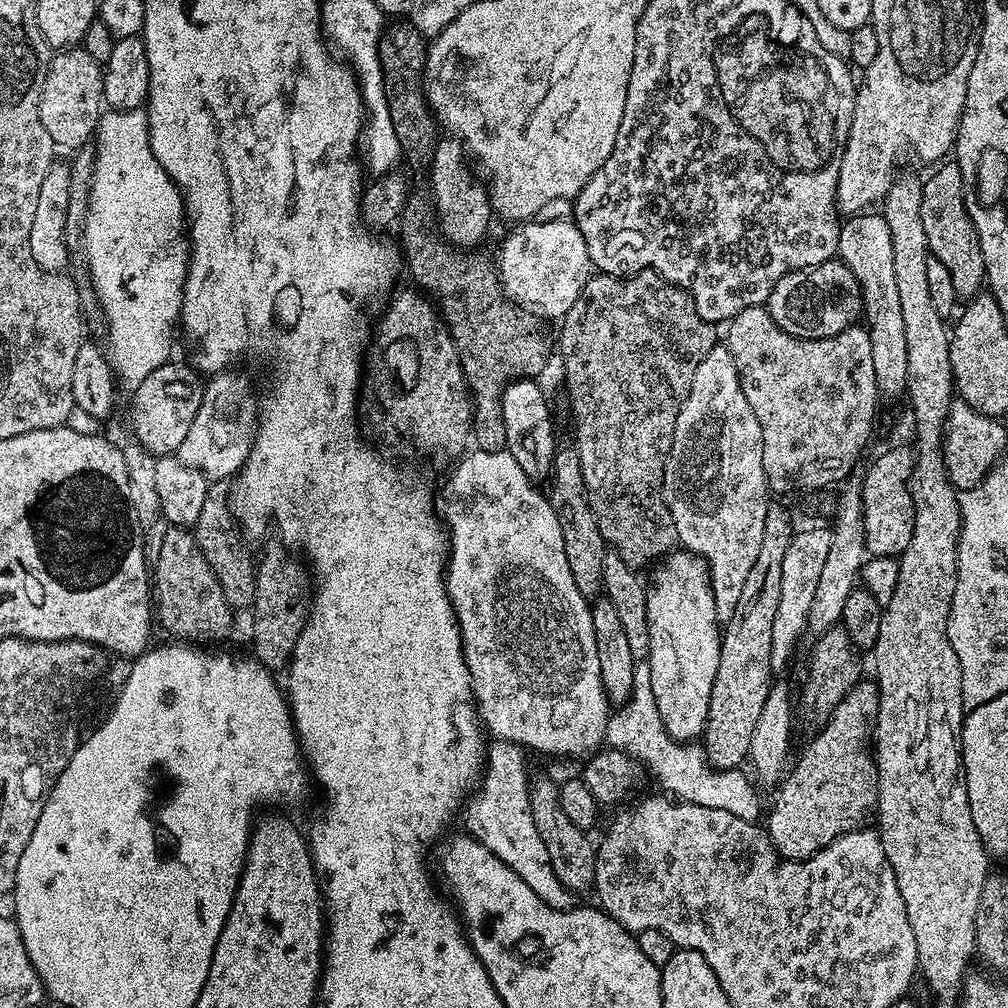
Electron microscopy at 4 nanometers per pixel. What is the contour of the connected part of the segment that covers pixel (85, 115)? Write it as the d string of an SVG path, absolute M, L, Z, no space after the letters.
M73 46L57 51L49 59L48 68L44 71L44 81L42 82L42 94L38 98L38 118L42 126L46 126L46 134L56 143L57 149L75 150L83 148L89 143L96 131L96 125L100 122L104 103L104 73L102 66L86 54L83 46Z

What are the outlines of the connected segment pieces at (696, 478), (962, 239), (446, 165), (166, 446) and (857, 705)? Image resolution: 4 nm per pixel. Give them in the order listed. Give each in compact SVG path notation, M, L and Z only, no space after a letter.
M727 343L714 345L710 354L698 362L698 370L694 370L694 382L678 414L664 467L664 501L674 518L677 541L707 564L716 619L726 622L734 614L734 606L738 606L742 594L742 582L746 582L746 574L750 574L750 566L758 558L770 503L766 474L762 470L762 430L758 418L754 418L754 410L750 410L750 402L746 402L746 394L742 394L738 370Z
M954 162L941 163L932 171L936 170L929 174L928 180L923 181L922 230L926 230L930 255L938 258L946 270L950 270L957 297L971 298L985 287L986 277L978 230L974 230L974 222L966 210L962 170Z
M441 139L436 149L432 152L430 167L432 167L432 192L430 188L430 200L435 205L435 217L438 221L438 228L443 237L458 249L472 250L475 245L488 232L488 223L494 220L492 203L488 200L488 194L483 183L472 180L472 172L468 169L469 161L466 159L466 149L459 139Z
M169 362L158 366L131 393L132 396L132 432L134 440L156 458L179 453L186 433L190 431L190 422L200 409L200 400L204 397L201 381L196 381L198 372L191 363L175 364Z
M861 678L838 702L838 706L828 717L824 728L808 744L808 749L800 756L800 761L792 768L792 773L783 777L779 785L780 793L772 804L766 831L768 839L777 852L786 860L804 860L820 849L830 846L838 838L851 832L859 832L868 819L876 816L876 762L868 748L868 740L873 739L876 715L880 709L880 688L875 679Z

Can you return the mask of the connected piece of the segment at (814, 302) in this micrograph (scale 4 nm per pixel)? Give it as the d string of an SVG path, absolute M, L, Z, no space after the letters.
M833 258L813 268L799 268L783 276L768 296L766 307L770 318L774 318L776 325L786 330L786 334L803 340L821 340L853 327L861 319L864 299L860 283L852 271L843 260Z

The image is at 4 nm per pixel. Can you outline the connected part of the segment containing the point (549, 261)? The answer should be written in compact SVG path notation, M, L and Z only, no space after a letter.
M544 219L521 223L517 232L505 238L500 248L500 260L498 258L500 284L504 295L521 308L544 318L563 318L570 306L574 306L590 275L586 238L582 238L578 226L571 219Z

